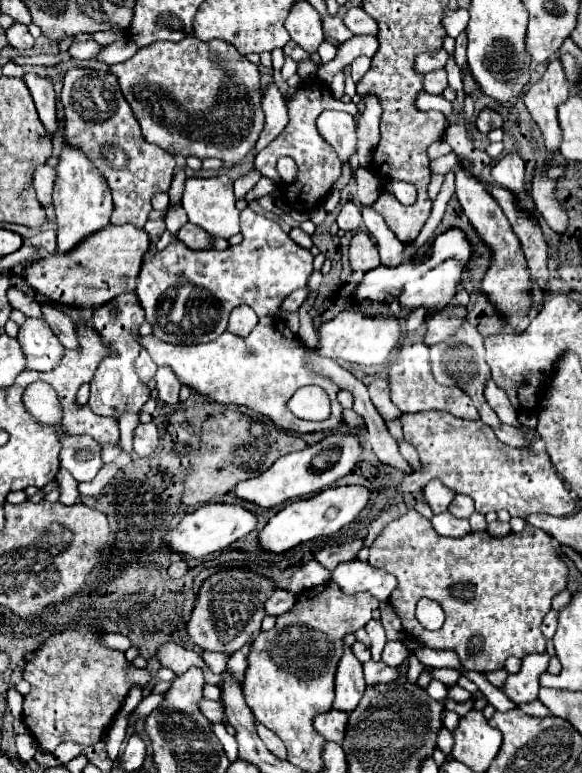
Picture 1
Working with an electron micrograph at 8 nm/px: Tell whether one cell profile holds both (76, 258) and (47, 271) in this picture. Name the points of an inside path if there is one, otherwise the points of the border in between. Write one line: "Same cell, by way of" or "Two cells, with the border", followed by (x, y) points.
Same cell, by way of (60, 260)

